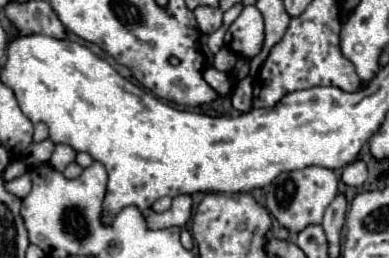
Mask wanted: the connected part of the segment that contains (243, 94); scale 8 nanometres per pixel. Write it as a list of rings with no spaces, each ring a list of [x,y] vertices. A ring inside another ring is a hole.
[[[251,76],[239,80],[233,88],[233,108],[237,108],[239,112],[249,112],[251,110],[251,90],[253,90],[253,80]]]

